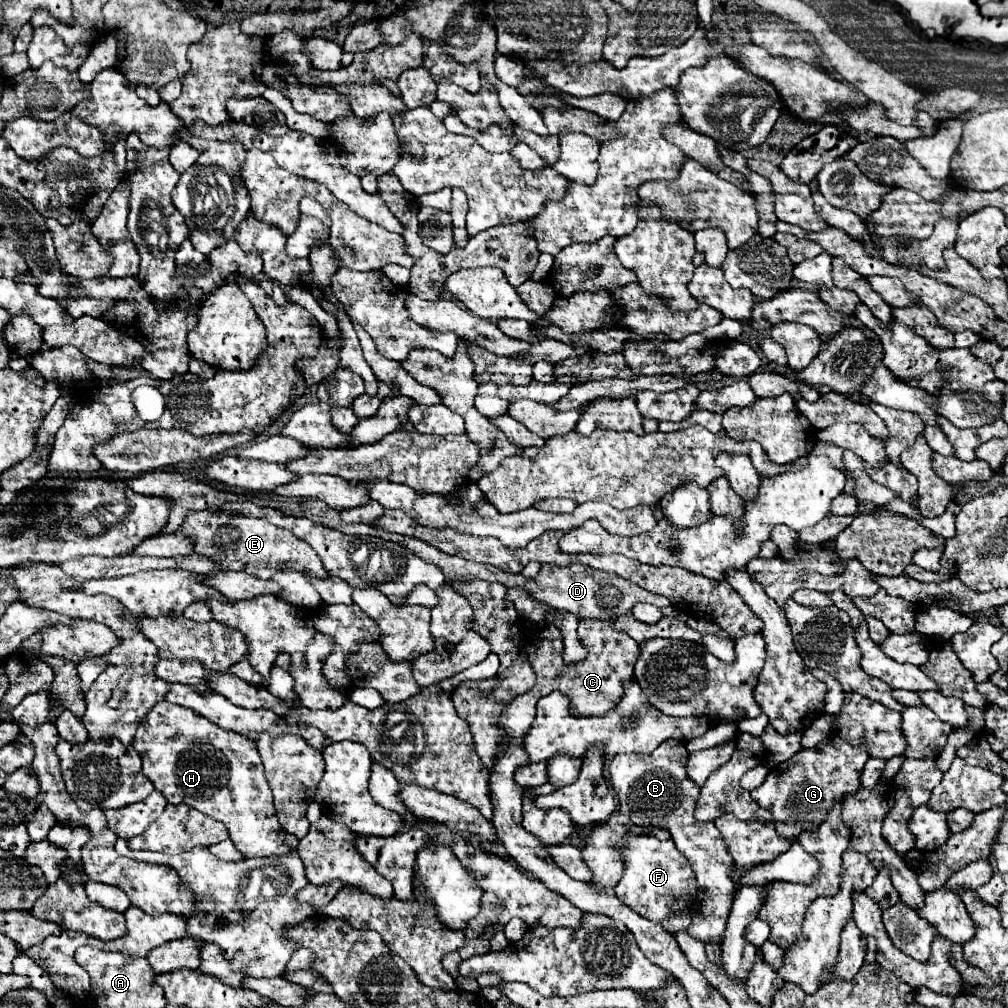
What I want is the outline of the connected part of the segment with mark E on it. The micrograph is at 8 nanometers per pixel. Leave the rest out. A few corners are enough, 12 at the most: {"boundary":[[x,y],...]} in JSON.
{"boundary":[[220,510],[180,530],[222,570],[328,574],[290,530]]}

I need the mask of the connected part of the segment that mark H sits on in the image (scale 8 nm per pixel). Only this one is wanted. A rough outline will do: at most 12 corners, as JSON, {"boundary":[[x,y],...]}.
{"boundary":[[160,702],[142,772],[244,858],[296,850],[256,742]]}

